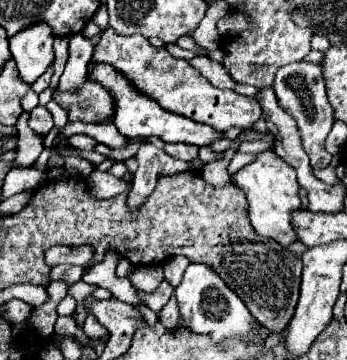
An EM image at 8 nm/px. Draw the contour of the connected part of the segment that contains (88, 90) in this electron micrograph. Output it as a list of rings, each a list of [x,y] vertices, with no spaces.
[[[89,75],[85,77],[79,91],[59,91],[53,89],[53,99],[67,109],[69,121],[83,123],[111,123],[115,117],[115,99],[113,95]]]

